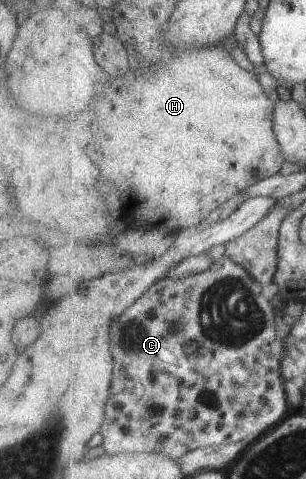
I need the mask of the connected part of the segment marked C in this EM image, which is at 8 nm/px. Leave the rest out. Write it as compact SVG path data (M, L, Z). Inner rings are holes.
M223 256L222 259L211 265L209 270L197 273L187 278L164 278L158 280L149 291L139 300L136 300L124 314L121 314L111 324L111 352L114 356L114 373L109 393L109 400L106 402L106 417L95 444L95 450L103 453L116 455L130 452L161 452L169 458L179 459L192 450L208 446L227 446L241 442L245 438L256 440L264 433L269 433L284 418L289 403L285 394L285 380L281 374L281 358L285 356L285 348L288 345L288 337L282 333L279 327L277 332L269 332L267 318L273 320L273 305L265 302L261 296L261 285L257 279L241 264L233 262L231 258ZM243 302L243 324L233 324L241 314L237 312L237 306Z

